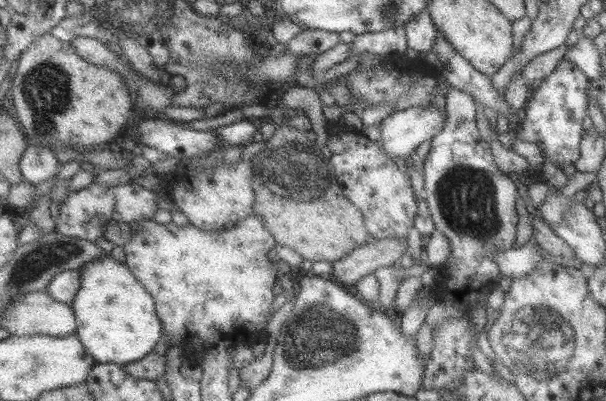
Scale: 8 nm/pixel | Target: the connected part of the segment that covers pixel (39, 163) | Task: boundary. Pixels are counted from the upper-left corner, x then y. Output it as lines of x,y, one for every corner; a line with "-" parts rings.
30,145
21,159
21,170
26,183
39,185
58,175
60,163
50,147

